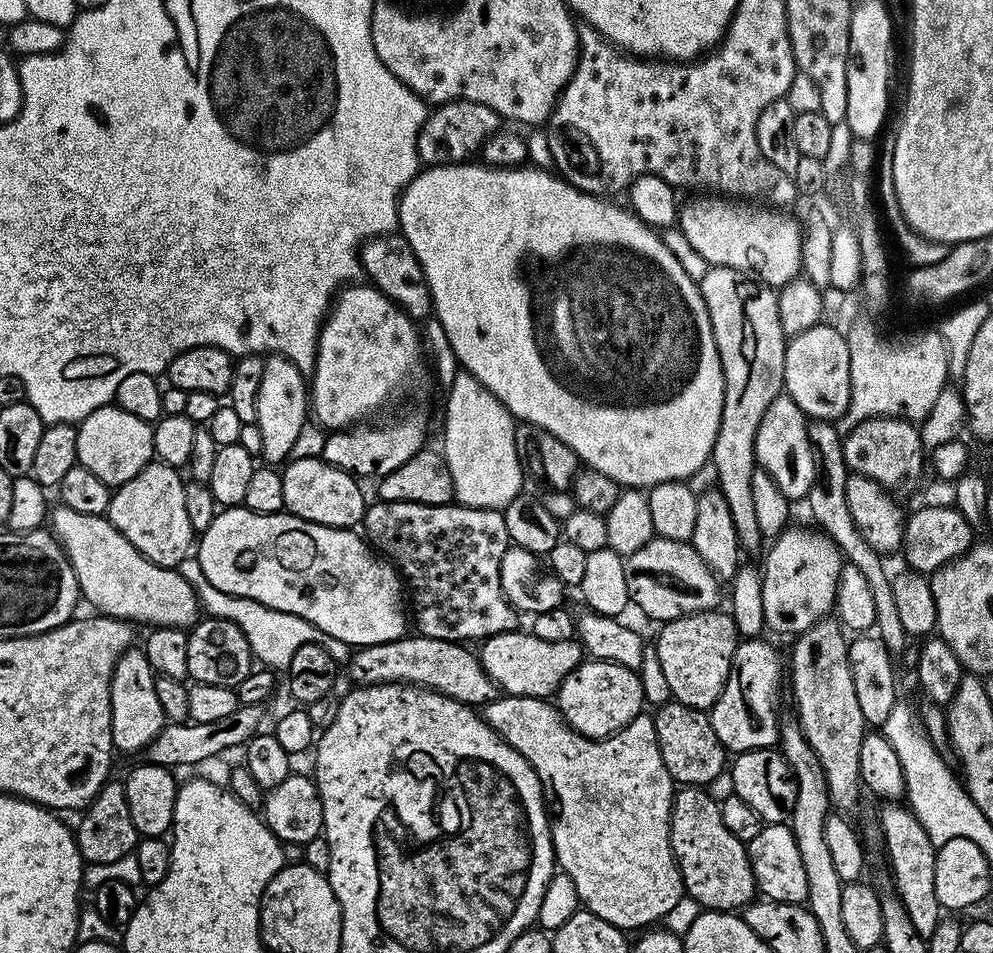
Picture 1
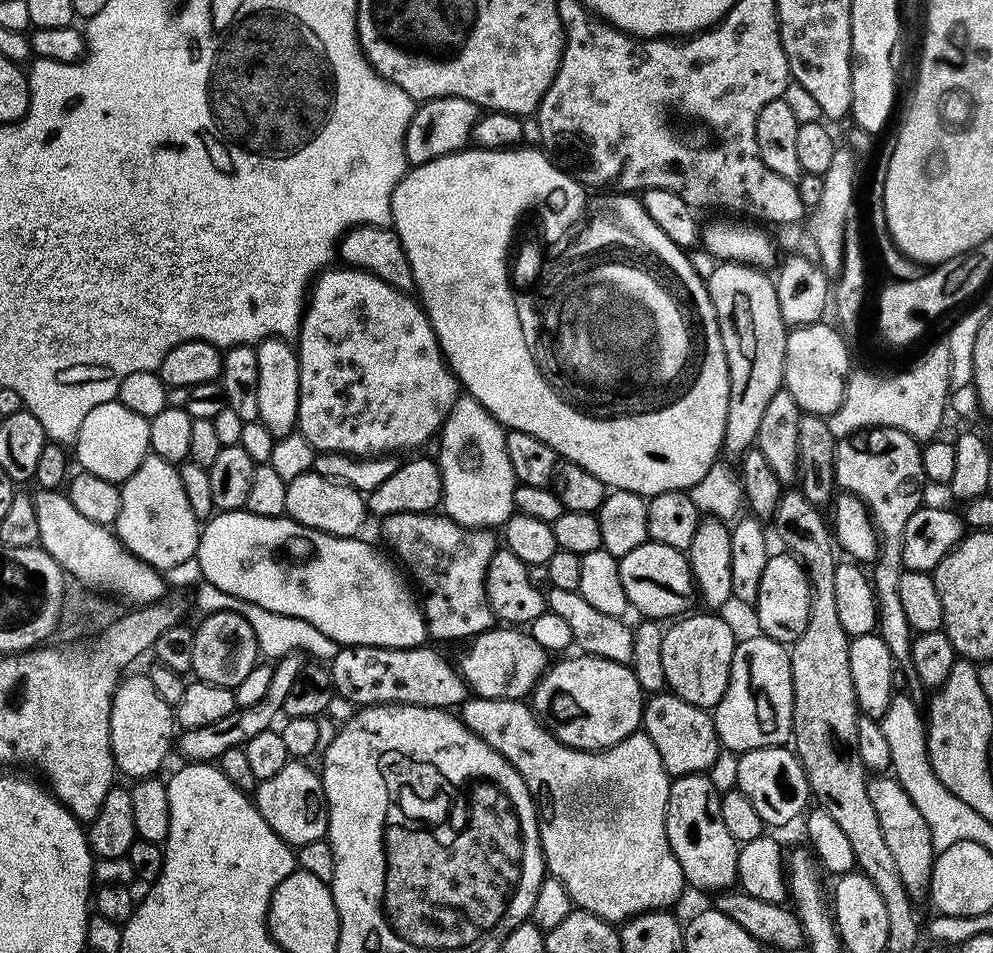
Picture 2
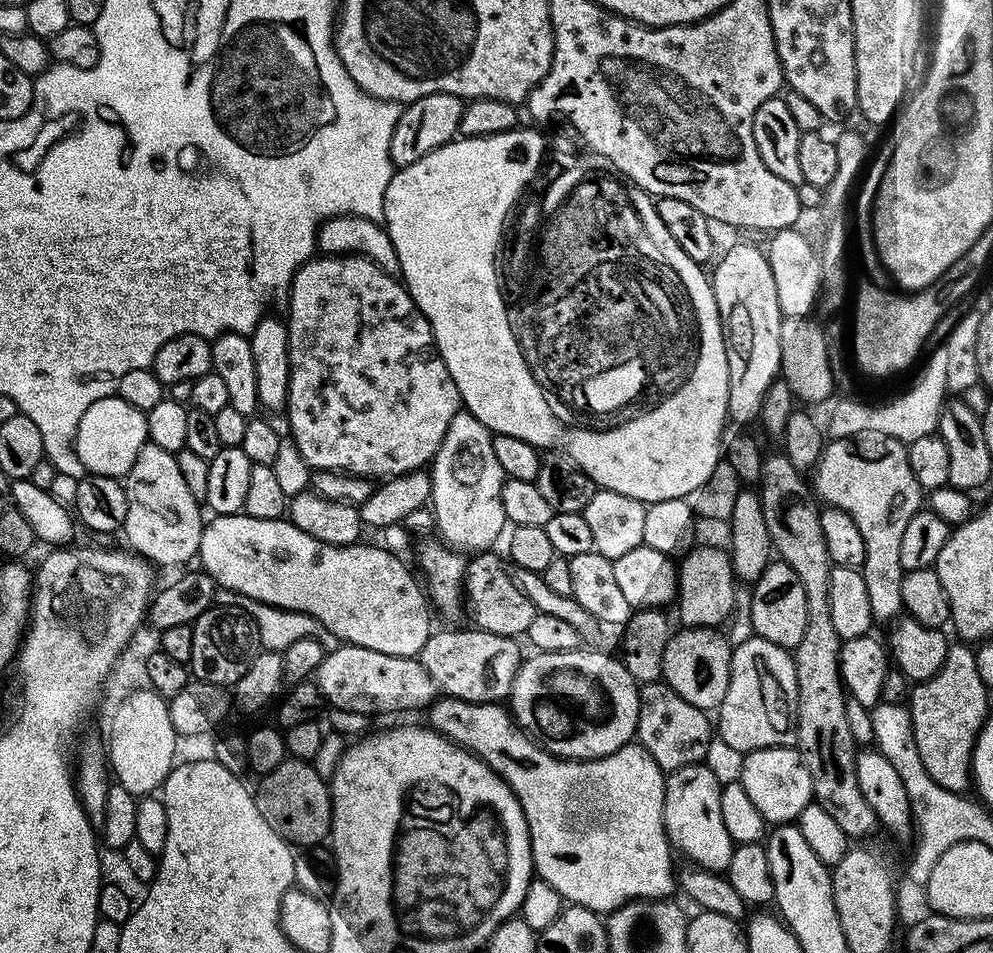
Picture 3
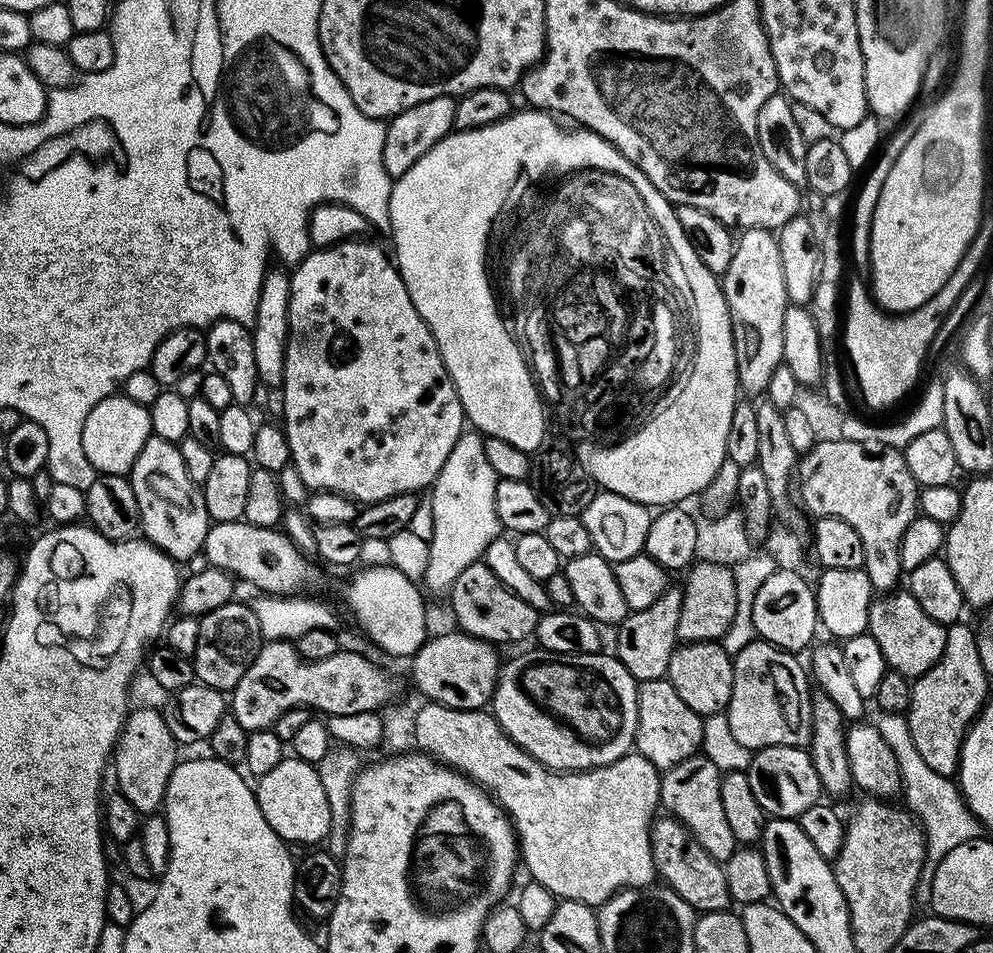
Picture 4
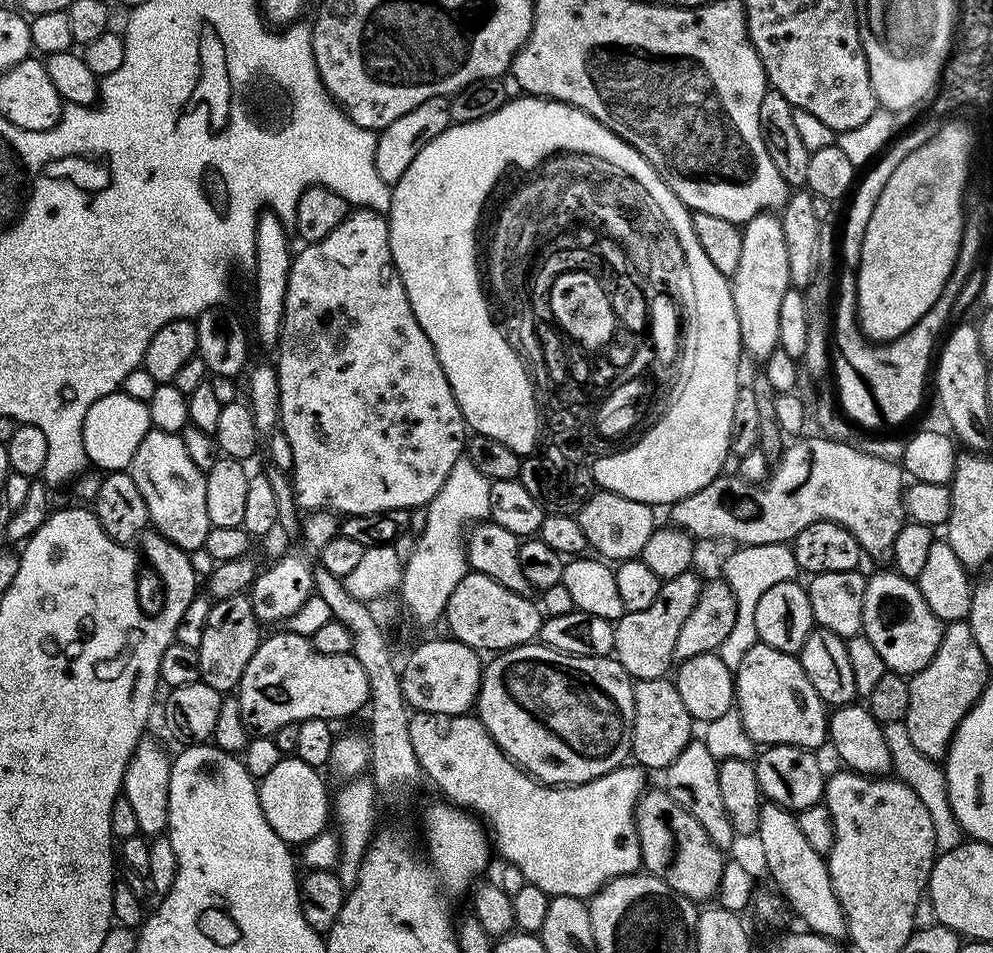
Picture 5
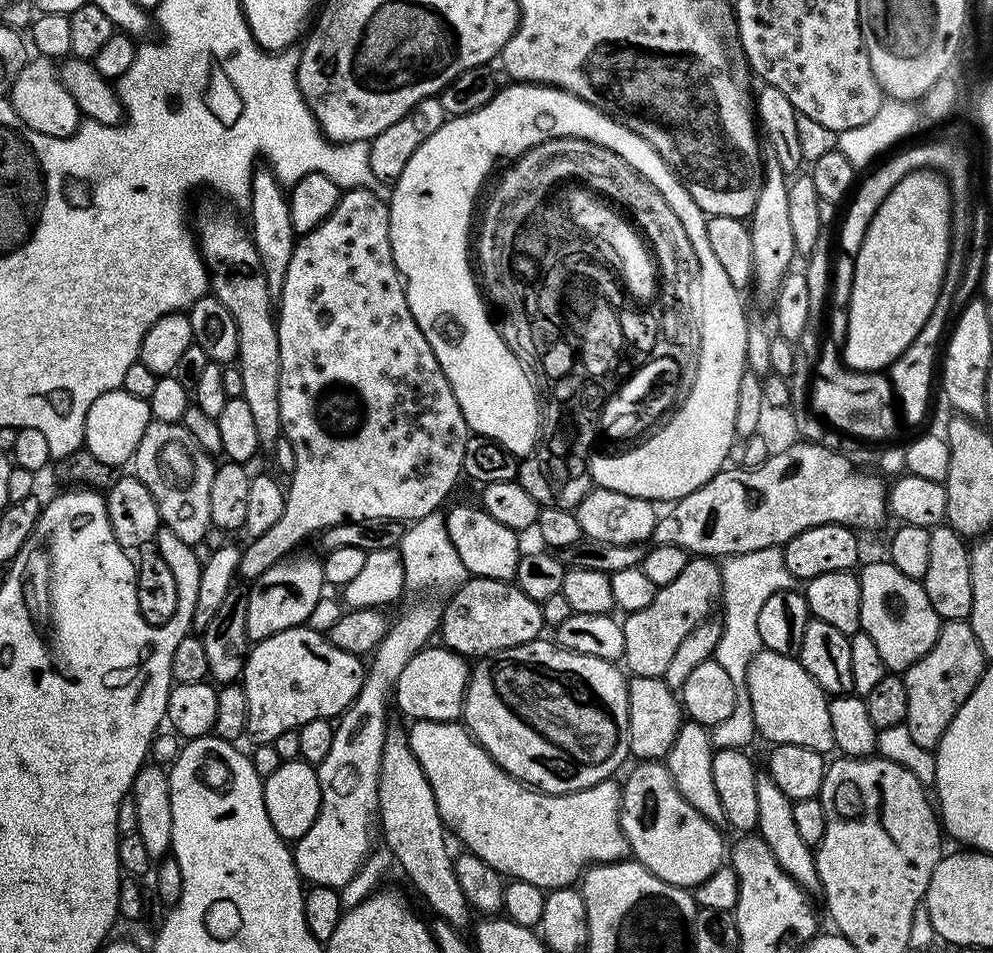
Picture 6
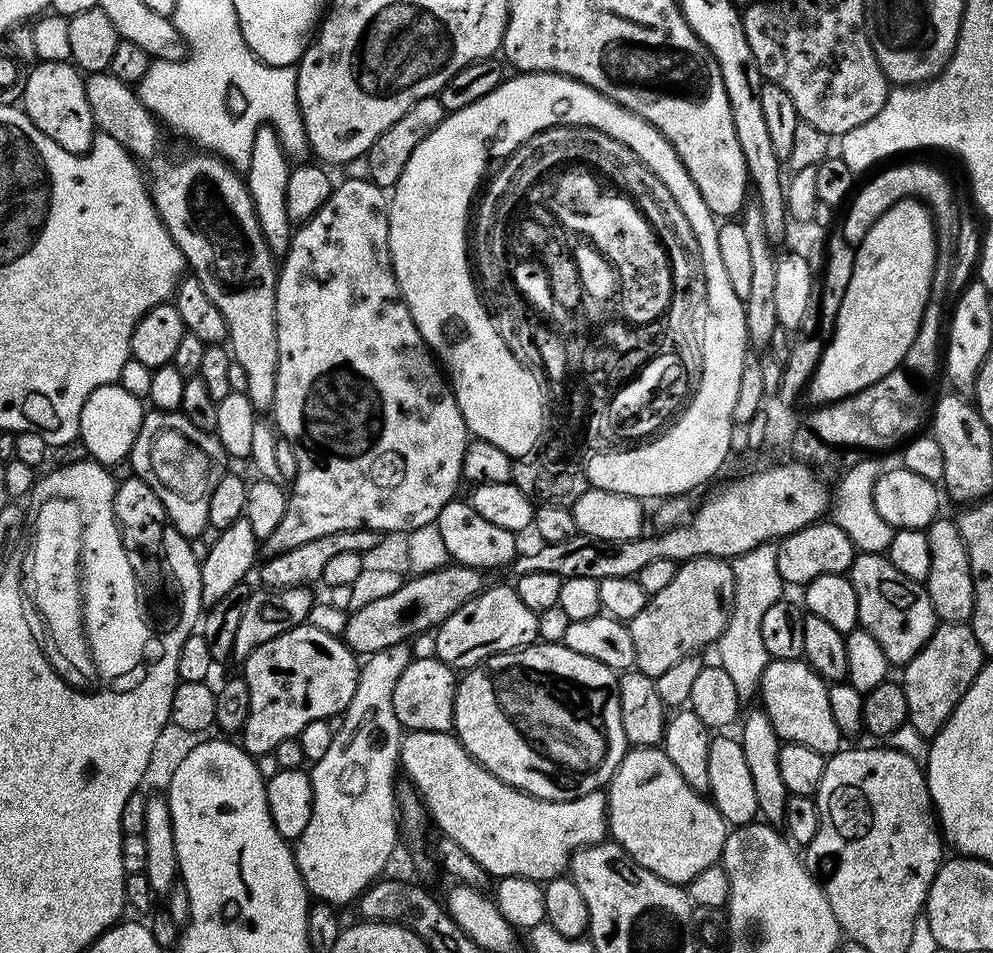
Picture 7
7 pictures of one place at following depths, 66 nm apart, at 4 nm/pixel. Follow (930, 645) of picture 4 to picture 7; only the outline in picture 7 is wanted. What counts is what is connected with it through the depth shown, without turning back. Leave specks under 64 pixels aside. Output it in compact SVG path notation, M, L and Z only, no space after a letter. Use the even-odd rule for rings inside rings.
M861 552L852 563L850 579L858 594L859 627L865 628L882 646L889 665L905 666L927 644L938 621L927 587L919 580L906 578L888 560L887 555Z

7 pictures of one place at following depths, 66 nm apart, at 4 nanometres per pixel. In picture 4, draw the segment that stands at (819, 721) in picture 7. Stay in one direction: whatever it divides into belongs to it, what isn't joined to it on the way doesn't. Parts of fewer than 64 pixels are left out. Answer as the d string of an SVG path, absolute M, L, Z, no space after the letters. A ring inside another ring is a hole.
M755 638L739 650L732 661L734 670L734 686L730 690L730 702L726 715L734 738L751 750L773 748L774 746L790 746L807 749L812 743L812 706L814 697L808 693L810 676L799 664L797 657L791 652L782 650L770 642Z

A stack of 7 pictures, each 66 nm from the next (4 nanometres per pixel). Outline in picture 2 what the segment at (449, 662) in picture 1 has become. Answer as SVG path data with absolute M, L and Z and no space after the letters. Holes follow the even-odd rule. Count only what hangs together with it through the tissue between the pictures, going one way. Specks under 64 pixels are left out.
M358 644L341 647L334 661L334 688L349 700L352 706L370 704L417 704L423 708L458 708L469 699L470 689L457 667L452 665L436 650L418 648L379 648L373 644Z

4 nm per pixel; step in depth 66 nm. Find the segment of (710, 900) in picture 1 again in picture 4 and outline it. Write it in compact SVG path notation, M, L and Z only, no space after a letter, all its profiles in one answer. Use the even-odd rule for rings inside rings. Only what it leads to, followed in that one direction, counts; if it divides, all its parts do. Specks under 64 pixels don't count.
M703 754L686 756L677 759L675 766L661 775L660 804L668 807L677 816L673 817L700 841L704 851L715 853L716 848L723 846L725 837L722 834L727 833L728 830L726 814L722 814L722 794L720 793L722 771Z

